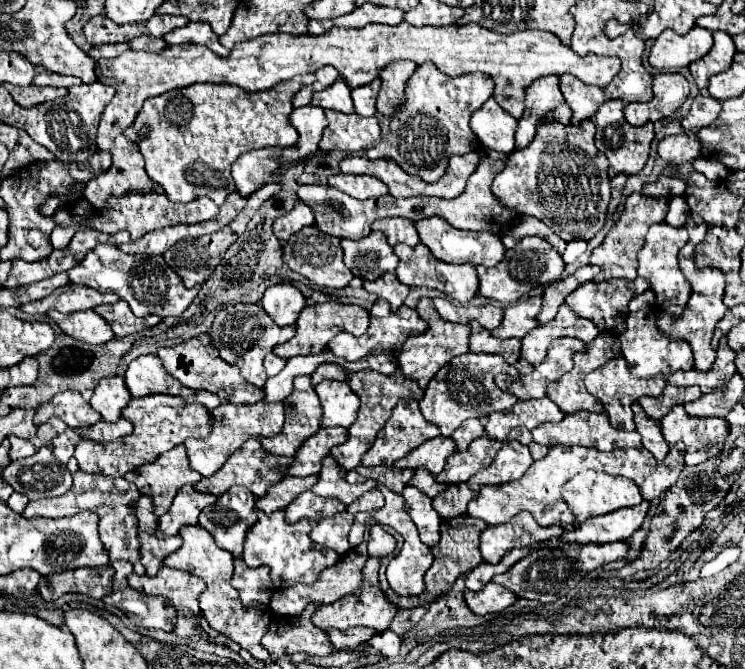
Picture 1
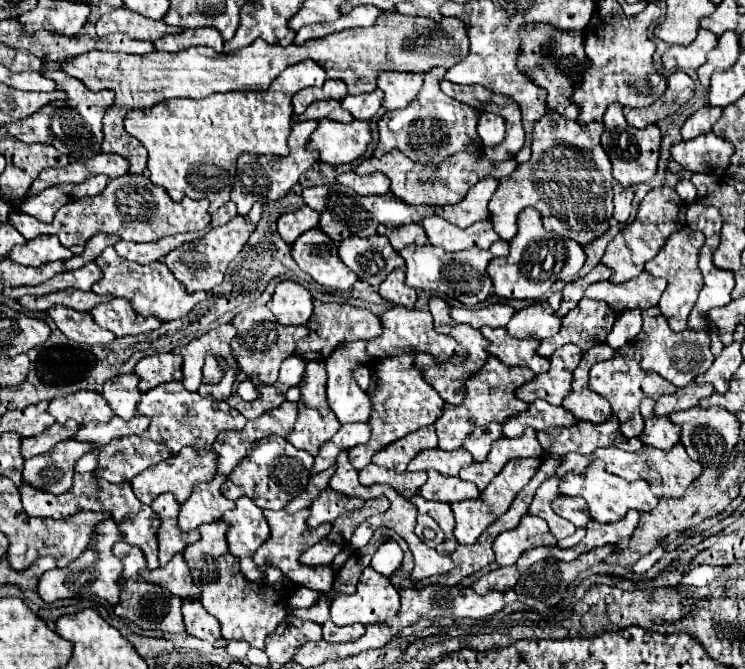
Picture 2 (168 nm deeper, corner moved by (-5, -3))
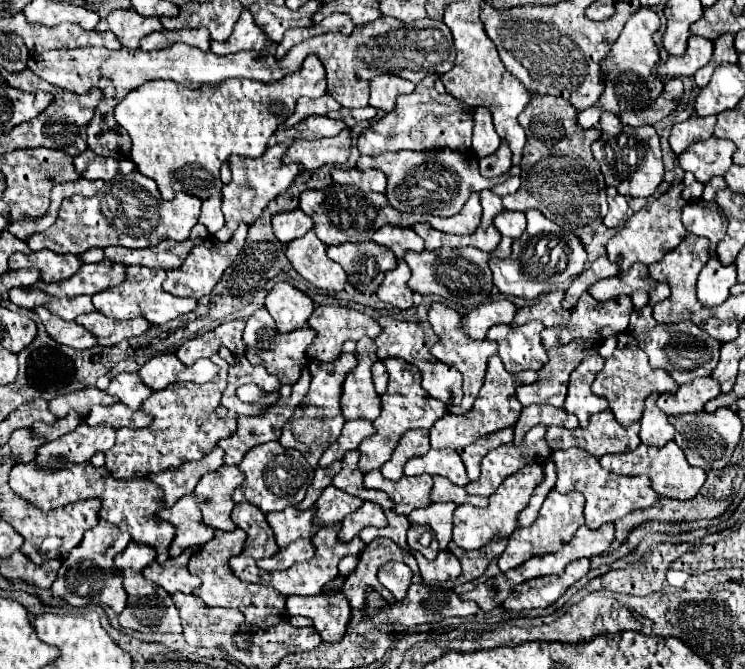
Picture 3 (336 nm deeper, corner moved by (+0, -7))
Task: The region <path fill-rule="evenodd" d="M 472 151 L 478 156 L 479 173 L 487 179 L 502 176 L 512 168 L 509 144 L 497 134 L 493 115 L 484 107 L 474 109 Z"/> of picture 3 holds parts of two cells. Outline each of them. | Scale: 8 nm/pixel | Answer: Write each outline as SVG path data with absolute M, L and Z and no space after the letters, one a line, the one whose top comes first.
M484 107L474 109L474 126L472 128L472 151L478 158L493 154L500 146L501 138L495 131L493 115Z
M501 140L499 148L493 154L478 158L479 173L485 178L502 176L512 168L512 153L509 144Z

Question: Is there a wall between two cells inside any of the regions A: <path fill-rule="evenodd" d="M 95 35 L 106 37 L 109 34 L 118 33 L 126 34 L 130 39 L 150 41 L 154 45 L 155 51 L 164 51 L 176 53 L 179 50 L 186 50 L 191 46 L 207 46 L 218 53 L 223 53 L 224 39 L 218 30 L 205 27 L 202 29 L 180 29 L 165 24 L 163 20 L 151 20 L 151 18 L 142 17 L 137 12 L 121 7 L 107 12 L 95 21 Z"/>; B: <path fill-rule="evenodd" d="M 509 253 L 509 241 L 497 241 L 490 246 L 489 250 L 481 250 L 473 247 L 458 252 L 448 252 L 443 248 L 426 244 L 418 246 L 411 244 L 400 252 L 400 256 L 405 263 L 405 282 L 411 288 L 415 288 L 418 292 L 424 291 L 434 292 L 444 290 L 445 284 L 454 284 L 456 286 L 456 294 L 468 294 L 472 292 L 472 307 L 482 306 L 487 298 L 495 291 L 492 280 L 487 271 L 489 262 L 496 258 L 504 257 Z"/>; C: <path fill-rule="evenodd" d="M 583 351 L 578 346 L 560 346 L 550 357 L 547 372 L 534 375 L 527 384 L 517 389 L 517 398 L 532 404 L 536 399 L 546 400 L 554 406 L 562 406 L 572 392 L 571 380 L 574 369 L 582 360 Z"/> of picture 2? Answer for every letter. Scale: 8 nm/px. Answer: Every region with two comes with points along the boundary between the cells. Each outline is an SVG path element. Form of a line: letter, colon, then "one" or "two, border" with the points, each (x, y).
A: two, border (181, 31), (167, 33), (153, 43)
B: one
C: one

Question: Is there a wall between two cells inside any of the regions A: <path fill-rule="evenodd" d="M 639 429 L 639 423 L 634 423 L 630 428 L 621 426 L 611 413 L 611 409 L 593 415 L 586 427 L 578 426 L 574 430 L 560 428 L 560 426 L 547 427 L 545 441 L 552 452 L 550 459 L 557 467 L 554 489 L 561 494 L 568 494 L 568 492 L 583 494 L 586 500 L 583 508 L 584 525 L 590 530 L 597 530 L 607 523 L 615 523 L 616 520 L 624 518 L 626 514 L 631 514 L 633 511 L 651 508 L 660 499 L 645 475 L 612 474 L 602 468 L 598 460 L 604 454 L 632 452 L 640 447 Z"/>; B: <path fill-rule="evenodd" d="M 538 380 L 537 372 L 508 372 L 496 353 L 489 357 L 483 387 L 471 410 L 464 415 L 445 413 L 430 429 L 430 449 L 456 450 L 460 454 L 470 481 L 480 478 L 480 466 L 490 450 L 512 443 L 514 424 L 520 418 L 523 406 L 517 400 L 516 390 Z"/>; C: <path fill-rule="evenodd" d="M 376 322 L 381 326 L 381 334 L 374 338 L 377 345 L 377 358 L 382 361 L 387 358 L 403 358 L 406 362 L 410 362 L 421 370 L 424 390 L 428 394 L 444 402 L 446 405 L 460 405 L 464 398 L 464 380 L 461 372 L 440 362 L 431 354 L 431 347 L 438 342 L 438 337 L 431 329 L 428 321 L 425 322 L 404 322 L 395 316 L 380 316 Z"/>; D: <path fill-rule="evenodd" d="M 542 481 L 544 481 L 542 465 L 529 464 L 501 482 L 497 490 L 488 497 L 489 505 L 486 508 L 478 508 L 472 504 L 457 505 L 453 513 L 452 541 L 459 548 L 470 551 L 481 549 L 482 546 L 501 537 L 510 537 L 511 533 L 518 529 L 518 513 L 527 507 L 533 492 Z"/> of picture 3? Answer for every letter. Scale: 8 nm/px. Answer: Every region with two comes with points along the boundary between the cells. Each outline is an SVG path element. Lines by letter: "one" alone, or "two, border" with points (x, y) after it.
A: two, border (552, 452), (558, 449), (577, 446), (598, 458)
B: two, border (513, 427), (506, 426), (479, 436), (471, 444), (465, 445), (458, 451)
C: one
D: one

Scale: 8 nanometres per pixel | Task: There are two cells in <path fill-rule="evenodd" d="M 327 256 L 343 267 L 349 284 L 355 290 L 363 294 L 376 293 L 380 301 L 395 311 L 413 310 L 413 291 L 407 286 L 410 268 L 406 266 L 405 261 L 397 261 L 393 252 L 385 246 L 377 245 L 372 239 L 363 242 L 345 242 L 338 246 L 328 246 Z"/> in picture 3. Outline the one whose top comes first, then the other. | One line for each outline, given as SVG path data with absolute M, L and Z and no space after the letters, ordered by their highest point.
M372 239L328 246L327 256L343 267L349 284L363 294L376 293L385 273L398 265L393 252Z
M398 261L395 269L385 273L383 283L376 291L379 300L395 311L413 310L413 291L407 286L409 277L409 266L406 266L405 261Z

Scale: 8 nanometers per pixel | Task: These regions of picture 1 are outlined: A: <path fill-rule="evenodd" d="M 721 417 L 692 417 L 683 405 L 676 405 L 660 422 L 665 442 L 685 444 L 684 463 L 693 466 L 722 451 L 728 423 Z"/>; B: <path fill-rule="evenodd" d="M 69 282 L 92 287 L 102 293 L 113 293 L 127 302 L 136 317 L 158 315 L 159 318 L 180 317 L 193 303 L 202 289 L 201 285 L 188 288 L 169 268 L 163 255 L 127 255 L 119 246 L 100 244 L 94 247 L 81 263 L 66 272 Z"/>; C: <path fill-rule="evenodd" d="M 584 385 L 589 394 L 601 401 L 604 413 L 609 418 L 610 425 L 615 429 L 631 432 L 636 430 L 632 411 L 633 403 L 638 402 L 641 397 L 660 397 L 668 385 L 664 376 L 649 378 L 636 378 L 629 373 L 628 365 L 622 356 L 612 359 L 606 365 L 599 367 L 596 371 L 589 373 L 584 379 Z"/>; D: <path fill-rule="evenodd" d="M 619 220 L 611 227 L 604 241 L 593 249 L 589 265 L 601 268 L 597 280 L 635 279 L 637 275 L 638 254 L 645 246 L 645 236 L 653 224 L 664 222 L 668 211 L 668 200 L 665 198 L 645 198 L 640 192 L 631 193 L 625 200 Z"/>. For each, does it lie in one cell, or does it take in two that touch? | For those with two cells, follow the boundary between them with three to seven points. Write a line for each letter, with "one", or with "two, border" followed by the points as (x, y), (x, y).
A: one
B: one
C: one
D: one

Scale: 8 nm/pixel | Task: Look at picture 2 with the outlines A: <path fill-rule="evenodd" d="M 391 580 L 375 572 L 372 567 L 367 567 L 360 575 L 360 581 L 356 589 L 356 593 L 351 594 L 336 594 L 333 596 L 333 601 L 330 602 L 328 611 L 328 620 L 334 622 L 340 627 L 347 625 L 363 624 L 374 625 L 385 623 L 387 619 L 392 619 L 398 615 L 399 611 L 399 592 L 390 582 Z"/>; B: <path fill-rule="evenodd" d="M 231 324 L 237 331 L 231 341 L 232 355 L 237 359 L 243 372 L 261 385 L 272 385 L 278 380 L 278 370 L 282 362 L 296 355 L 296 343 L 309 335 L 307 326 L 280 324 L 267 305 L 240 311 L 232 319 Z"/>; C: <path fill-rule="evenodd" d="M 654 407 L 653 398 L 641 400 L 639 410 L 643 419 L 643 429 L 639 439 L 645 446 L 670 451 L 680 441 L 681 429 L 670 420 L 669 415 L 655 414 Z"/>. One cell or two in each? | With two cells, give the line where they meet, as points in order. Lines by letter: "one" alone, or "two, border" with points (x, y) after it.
A: one
B: one
C: one

